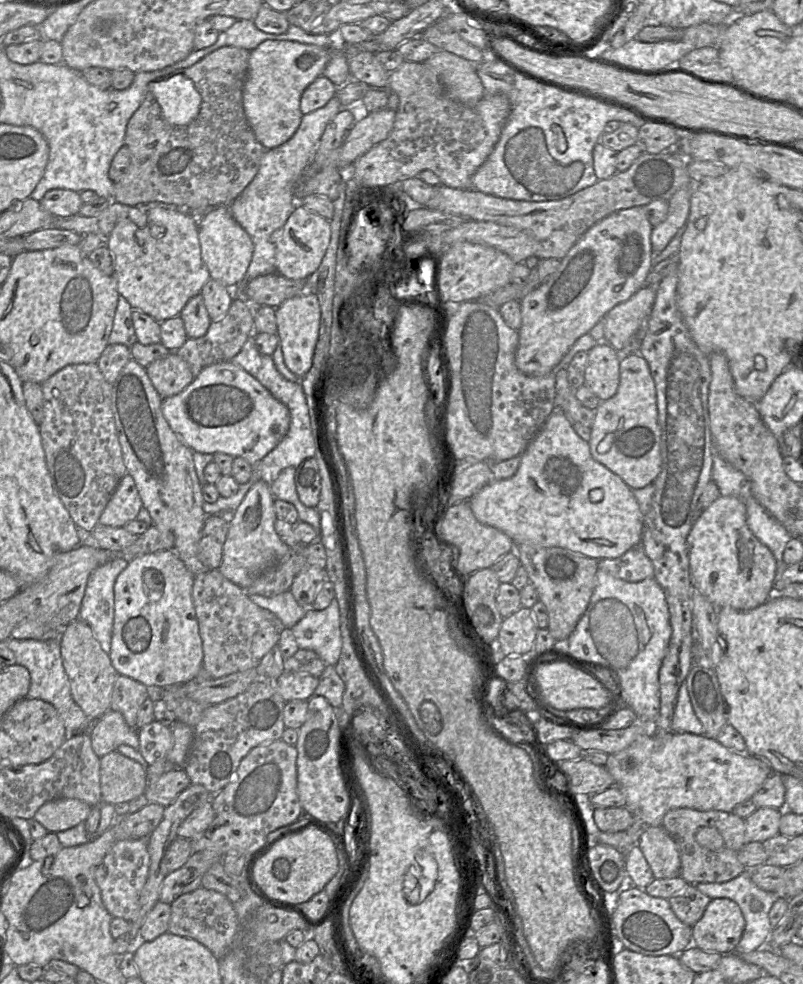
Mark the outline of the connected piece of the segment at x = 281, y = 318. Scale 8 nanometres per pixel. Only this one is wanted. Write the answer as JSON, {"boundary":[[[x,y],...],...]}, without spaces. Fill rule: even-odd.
{"boundary":[[[304,292],[285,300],[275,308],[277,335],[282,346],[284,362],[297,377],[302,378],[310,370],[319,336],[321,309],[317,296]]]}

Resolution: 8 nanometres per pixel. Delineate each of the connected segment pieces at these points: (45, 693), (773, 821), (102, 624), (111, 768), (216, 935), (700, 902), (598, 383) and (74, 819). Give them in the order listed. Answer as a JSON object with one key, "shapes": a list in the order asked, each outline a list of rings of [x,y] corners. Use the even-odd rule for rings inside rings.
{"shapes":[[[[9,637],[5,642],[13,651],[16,664],[24,666],[30,673],[30,687],[26,697],[52,704],[67,730],[67,738],[78,733],[89,733],[95,720],[90,719],[72,697],[70,682],[62,662],[59,639],[17,640]]],[[[757,808],[745,818],[747,842],[763,842],[779,834],[782,813],[783,810],[775,808]]],[[[115,557],[95,569],[90,575],[79,611],[79,619],[87,623],[102,650],[108,655],[111,649],[114,620],[114,584],[118,575],[127,567],[128,561]]],[[[118,751],[100,758],[101,800],[115,806],[144,794],[148,785],[146,770],[137,761]]],[[[199,887],[172,902],[168,932],[198,941],[219,959],[231,948],[239,932],[239,920],[234,904],[225,895]]],[[[687,884],[680,893],[668,899],[676,917],[690,927],[702,917],[710,900],[692,884]]],[[[605,341],[598,342],[588,352],[584,385],[587,385],[601,401],[611,398],[618,390],[620,360],[620,352]]],[[[63,798],[44,803],[33,819],[42,824],[48,832],[58,833],[85,821],[91,806],[75,798]]]]}

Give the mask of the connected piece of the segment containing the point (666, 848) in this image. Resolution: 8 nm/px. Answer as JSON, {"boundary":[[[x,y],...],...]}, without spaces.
{"boundary":[[[662,825],[645,827],[637,845],[655,879],[680,876],[681,861],[678,845]]]}

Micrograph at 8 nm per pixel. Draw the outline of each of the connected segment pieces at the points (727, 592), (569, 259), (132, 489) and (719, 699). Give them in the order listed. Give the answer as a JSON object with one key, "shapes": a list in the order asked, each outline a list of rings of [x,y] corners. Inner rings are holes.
{"shapes":[[[[720,496],[694,522],[687,537],[692,585],[718,609],[754,609],[774,595],[777,563],[770,549],[750,530],[743,501]]],[[[637,206],[629,209],[619,210],[602,219],[589,228],[573,245],[568,254],[561,260],[556,272],[545,283],[540,284],[536,289],[520,300],[522,324],[518,329],[519,342],[515,353],[515,365],[524,374],[529,376],[544,376],[554,372],[562,358],[569,351],[575,341],[589,331],[600,321],[614,306],[627,301],[639,289],[645,286],[646,278],[653,267],[653,250],[651,245],[651,232],[653,226],[646,216],[644,206]]],[[[126,473],[99,517],[98,524],[109,527],[123,527],[136,519],[142,506],[143,503],[135,482]]],[[[696,661],[685,682],[705,735],[716,739],[722,728],[728,724],[728,705],[721,693],[714,668],[704,661]]]]}

